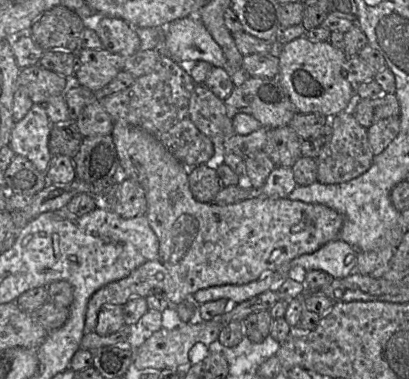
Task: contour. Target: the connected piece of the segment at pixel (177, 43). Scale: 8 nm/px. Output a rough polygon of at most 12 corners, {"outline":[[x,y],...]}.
{"outline":[[198,17],[163,28],[172,59],[227,59]]}

